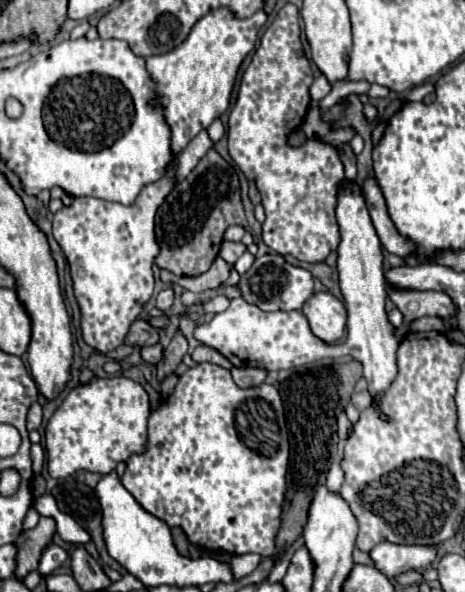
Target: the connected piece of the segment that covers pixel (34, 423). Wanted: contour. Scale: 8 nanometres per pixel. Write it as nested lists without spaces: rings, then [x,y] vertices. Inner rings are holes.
[[[34,403],[28,411],[28,431],[38,429],[40,423],[42,423],[42,407],[40,407],[40,403]]]

